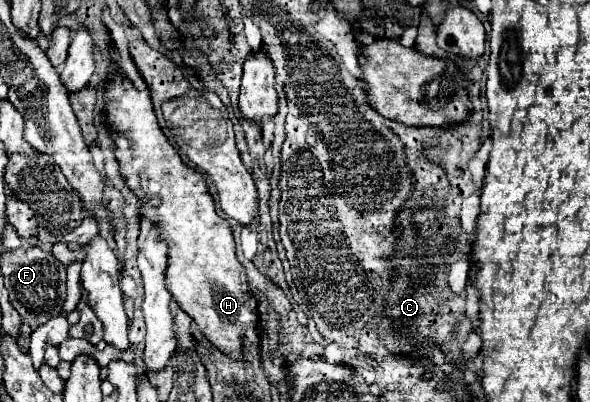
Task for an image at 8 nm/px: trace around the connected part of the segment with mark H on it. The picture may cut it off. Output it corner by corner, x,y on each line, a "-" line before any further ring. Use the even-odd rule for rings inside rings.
118,69
106,85
106,99
106,119
116,143
122,177
142,201
140,213
150,221
162,223
162,235
170,247
166,269
168,291
214,347
232,355
232,359
242,359
244,333
258,321
258,313
250,305
246,271
236,259
228,221
218,217
202,175
184,165
168,143
156,121
150,91
136,91
124,71

